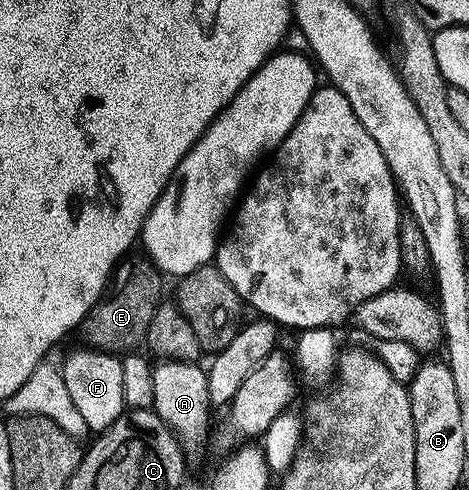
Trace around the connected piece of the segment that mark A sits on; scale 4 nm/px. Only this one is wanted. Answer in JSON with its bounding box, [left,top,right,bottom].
[152,360,212,453]

